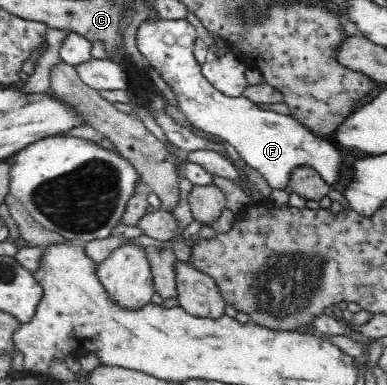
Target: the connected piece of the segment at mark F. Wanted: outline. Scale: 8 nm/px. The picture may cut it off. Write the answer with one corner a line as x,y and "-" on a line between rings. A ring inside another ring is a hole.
186,19
143,21
137,30
139,53
171,86
181,111
192,125
227,140
249,167
261,173
271,189
285,191
297,168
313,168
330,187
345,178
344,158
333,146
332,139
317,136
291,114
261,110
245,96
229,98
218,92
197,66
194,58
197,39
197,30

